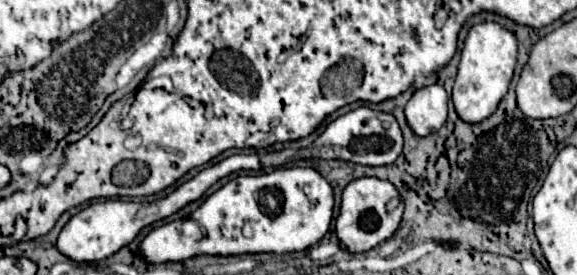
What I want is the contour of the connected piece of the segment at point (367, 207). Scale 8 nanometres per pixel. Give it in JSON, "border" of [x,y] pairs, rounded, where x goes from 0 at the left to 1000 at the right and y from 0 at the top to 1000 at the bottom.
{"border":[[[629,640],[608,655],[591,713],[591,771],[584,793],[584,858],[605,916],[636,916],[667,880],[692,829],[698,778],[698,727],[692,691],[674,655]]]}

